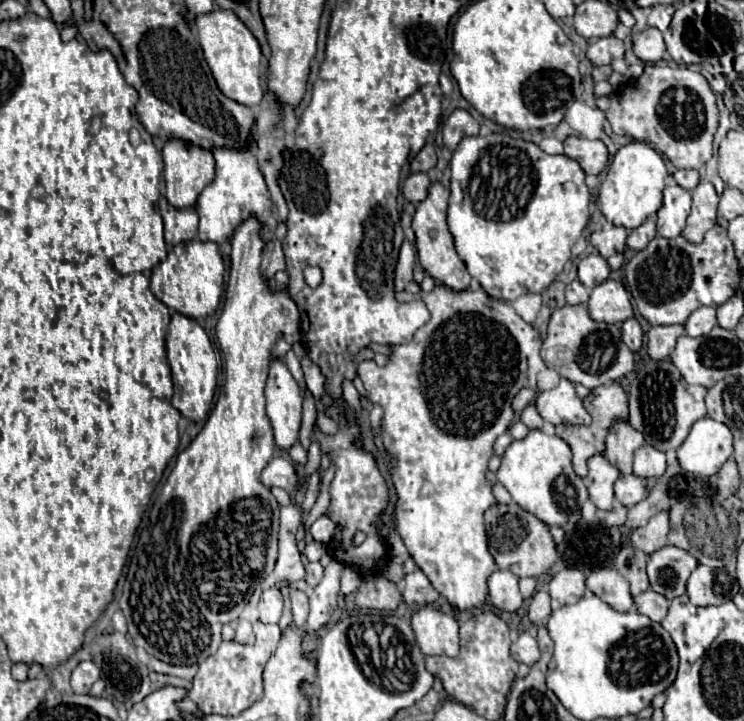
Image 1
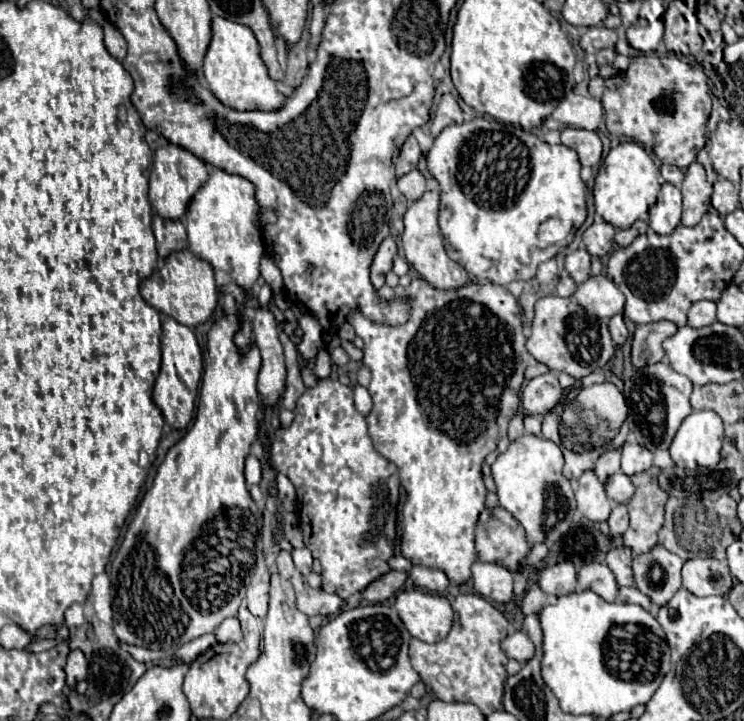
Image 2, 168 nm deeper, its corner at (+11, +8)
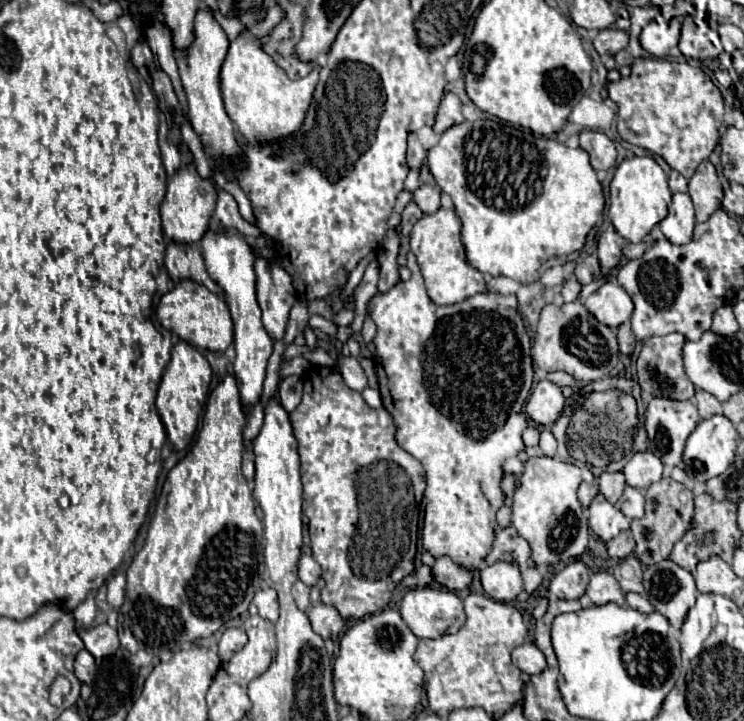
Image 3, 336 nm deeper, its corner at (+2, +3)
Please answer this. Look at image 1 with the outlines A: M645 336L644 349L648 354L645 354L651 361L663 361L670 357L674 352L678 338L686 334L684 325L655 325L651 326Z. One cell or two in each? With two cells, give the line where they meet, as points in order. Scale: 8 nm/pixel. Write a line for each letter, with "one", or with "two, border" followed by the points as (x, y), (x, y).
A: one

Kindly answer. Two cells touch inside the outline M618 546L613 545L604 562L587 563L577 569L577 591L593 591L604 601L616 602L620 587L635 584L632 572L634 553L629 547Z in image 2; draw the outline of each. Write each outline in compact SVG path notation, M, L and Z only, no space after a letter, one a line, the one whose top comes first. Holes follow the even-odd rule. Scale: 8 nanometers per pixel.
M618 544L613 545L613 548L606 553L605 562L614 573L617 579L618 586L632 586L635 584L634 575L632 572L632 560L634 553L629 547Z
M591 562L577 569L577 591L593 591L607 602L618 601L620 586L606 562Z

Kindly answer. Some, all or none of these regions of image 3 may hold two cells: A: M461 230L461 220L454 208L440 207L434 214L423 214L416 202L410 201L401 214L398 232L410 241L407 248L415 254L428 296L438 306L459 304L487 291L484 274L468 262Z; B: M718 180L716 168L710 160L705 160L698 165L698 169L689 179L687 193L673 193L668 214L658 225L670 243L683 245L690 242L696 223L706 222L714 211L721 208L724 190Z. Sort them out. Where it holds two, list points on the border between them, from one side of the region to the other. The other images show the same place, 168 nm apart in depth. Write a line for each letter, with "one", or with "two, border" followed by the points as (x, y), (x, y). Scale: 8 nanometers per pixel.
A: two, border (423, 214), (413, 224), (407, 238)
B: two, border (688, 193), (694, 208), (694, 218), (697, 222)

